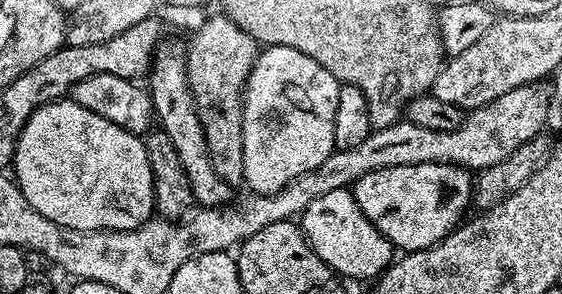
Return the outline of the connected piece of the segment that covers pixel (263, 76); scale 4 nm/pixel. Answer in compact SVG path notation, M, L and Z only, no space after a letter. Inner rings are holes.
M290 46L264 49L249 74L243 95L243 162L246 187L255 194L274 194L285 189L303 172L317 170L329 154L334 153L335 120L341 99L342 83L311 56Z

